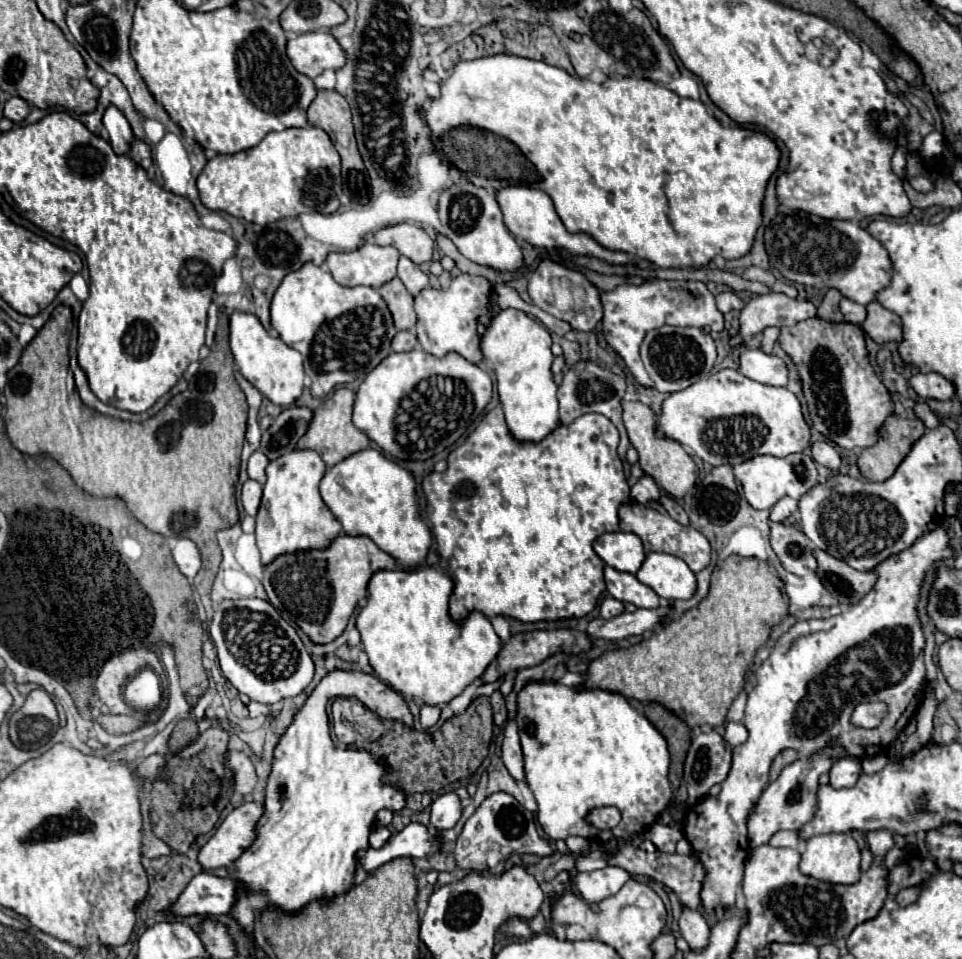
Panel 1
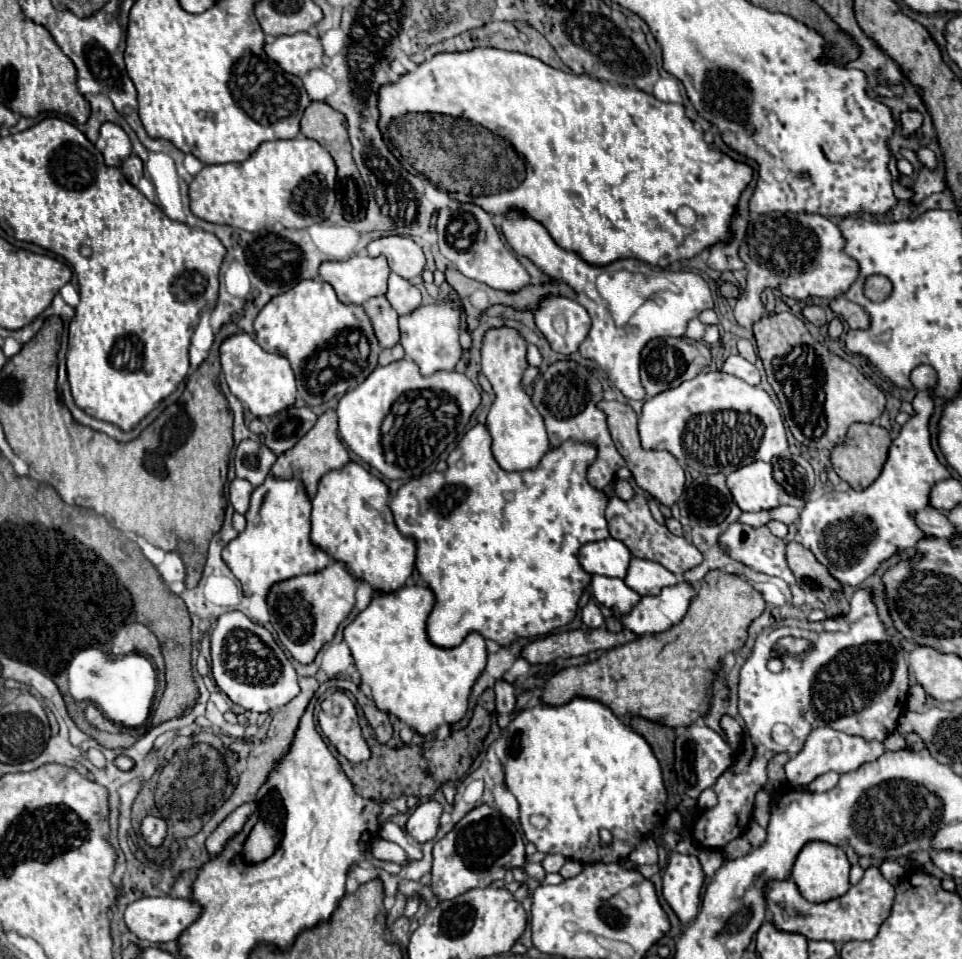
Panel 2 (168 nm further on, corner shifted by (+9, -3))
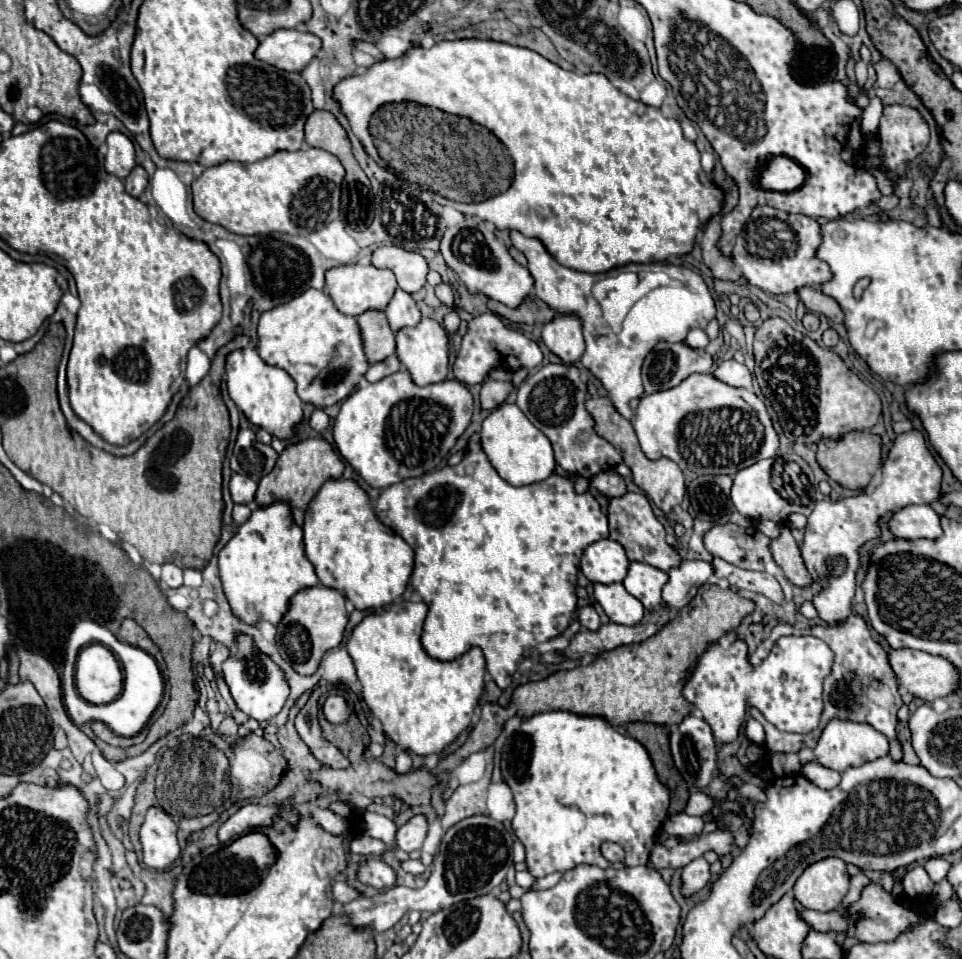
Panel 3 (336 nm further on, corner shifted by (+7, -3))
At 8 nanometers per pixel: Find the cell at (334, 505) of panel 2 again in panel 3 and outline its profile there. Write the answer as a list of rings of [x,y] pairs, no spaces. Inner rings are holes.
[[[353,480],[323,484],[305,512],[303,532],[305,556],[315,566],[319,584],[339,590],[357,610],[387,608],[405,592],[413,570],[413,548],[377,520],[367,494]]]

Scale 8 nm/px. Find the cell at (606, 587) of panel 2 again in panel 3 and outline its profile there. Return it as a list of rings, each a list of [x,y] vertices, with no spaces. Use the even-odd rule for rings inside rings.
[[[595,584],[595,600],[615,624],[635,626],[645,614],[643,604],[633,598],[623,584]]]

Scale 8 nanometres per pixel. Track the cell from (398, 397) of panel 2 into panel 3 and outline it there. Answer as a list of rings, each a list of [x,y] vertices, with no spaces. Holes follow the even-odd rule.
[[[401,368],[399,372],[357,388],[339,408],[333,424],[333,442],[339,456],[363,478],[371,488],[387,488],[405,478],[415,478],[435,470],[455,446],[457,438],[465,432],[473,414],[473,396],[467,386],[457,380],[445,380],[441,384],[429,384],[419,388],[413,384],[411,374]]]

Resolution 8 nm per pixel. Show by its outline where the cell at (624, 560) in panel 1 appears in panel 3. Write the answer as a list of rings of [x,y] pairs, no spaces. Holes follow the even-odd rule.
[[[599,540],[591,544],[581,558],[581,572],[589,582],[615,584],[627,576],[629,560],[623,546],[615,540]]]

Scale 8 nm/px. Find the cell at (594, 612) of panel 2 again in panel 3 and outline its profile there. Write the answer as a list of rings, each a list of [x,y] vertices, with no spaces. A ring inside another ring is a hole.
[[[591,606],[579,608],[577,618],[579,618],[581,626],[583,626],[583,628],[587,628],[587,630],[597,630],[597,628],[601,626],[601,622],[599,622],[599,614],[597,614]]]

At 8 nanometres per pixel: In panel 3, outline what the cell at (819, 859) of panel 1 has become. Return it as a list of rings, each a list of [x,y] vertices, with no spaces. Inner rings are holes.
[[[827,858],[827,860],[819,860],[819,864],[811,864],[811,868],[807,868],[799,876],[793,894],[803,908],[817,910],[817,912],[833,912],[841,904],[847,890],[849,890],[849,874],[845,870],[845,862],[839,858]]]

